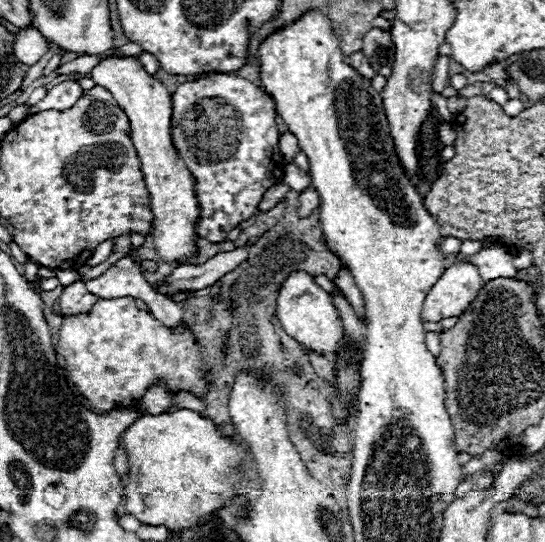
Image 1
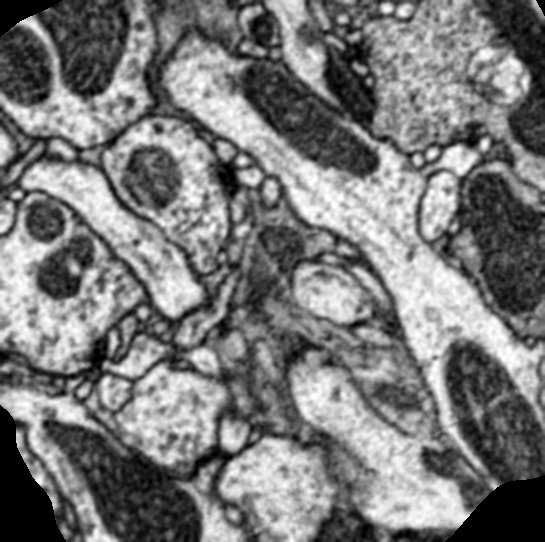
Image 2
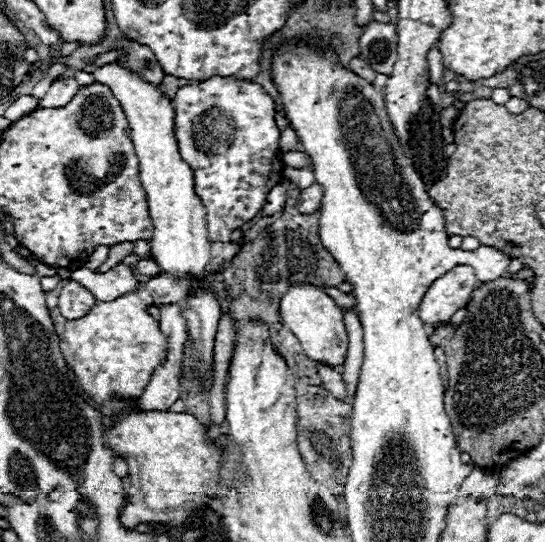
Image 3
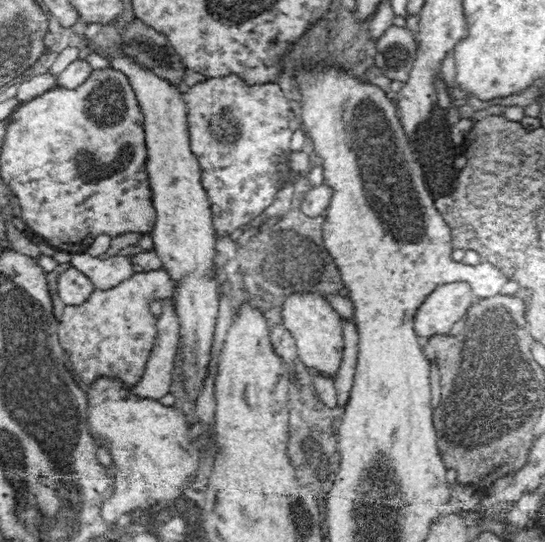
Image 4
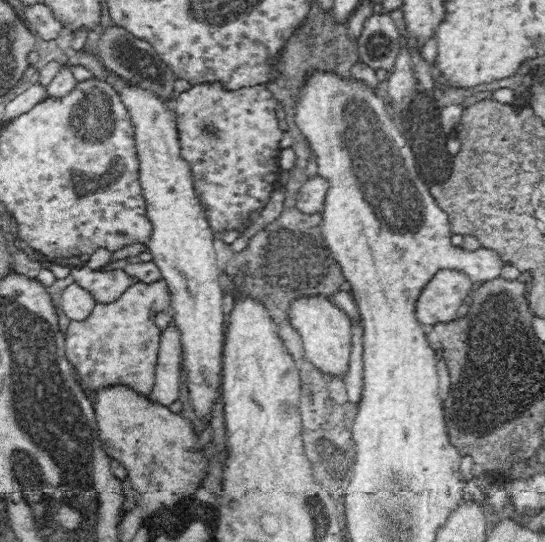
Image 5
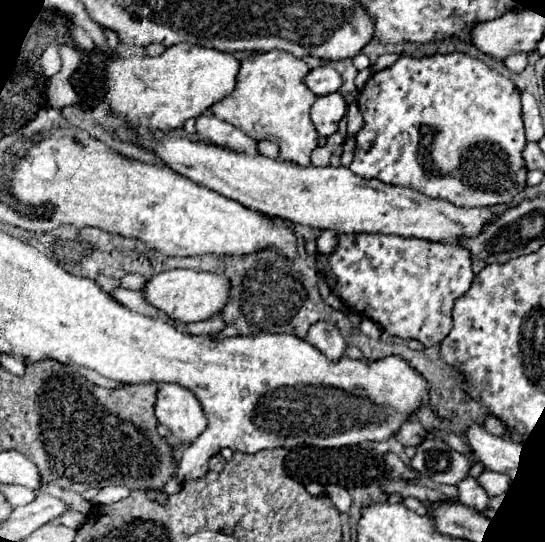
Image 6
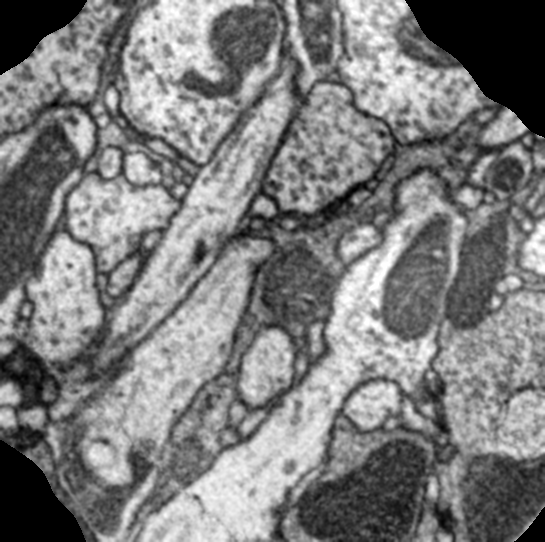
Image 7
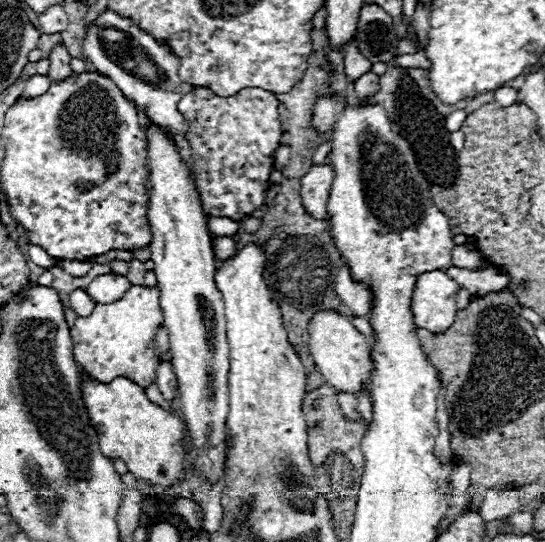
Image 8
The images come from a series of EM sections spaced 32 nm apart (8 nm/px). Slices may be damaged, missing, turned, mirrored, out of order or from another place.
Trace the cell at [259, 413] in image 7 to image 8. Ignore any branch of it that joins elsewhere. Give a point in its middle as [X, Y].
[364, 403]

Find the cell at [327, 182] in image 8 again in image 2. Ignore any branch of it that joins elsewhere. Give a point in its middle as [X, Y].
[270, 191]

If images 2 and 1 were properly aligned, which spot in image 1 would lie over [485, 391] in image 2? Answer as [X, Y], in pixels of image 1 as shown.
[401, 479]

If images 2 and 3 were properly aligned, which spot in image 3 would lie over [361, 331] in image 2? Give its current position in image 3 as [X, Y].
[321, 366]

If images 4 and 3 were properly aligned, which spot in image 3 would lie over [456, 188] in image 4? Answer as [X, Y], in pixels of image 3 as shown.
[449, 174]

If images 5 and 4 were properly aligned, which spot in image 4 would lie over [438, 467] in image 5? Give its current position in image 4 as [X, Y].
[423, 479]

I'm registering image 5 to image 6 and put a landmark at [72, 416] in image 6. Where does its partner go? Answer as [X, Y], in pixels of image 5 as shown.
[487, 395]

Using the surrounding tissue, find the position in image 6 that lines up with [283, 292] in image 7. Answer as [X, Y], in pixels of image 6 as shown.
[256, 288]

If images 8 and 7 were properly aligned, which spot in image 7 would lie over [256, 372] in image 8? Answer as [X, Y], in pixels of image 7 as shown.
[191, 333]

